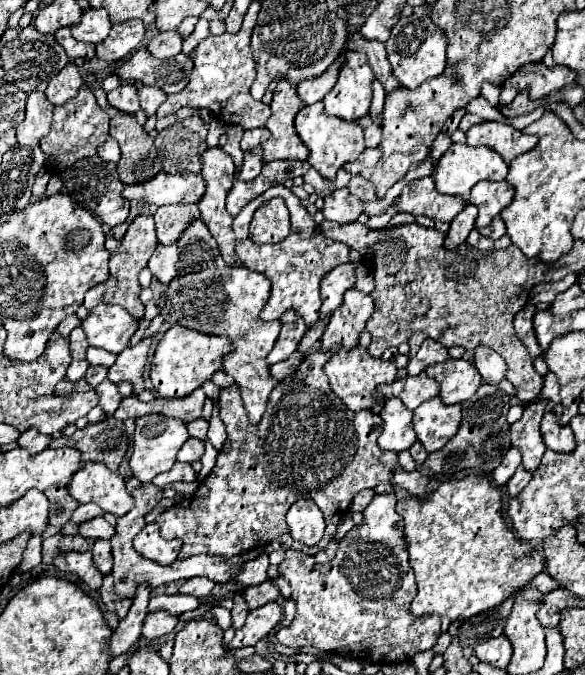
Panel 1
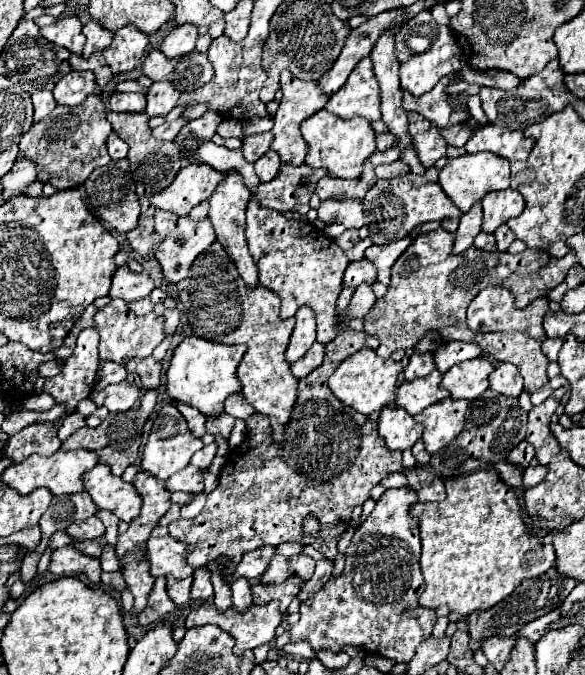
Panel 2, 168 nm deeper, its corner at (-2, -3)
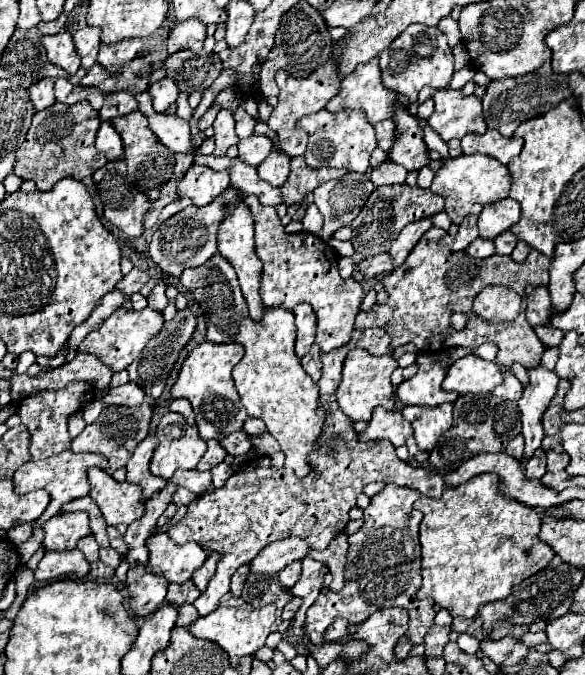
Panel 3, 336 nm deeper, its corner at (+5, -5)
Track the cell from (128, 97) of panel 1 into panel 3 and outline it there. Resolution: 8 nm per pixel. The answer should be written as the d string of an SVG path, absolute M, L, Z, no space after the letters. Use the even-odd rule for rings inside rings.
M117 91L117 93L109 93L105 97L105 103L103 103L99 115L103 121L111 121L113 117L127 115L135 109L137 109L137 99L129 91Z

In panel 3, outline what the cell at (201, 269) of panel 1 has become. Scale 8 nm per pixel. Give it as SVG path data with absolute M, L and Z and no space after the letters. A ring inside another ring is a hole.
M215 253L209 261L205 261L205 265L197 269L185 269L179 281L187 289L191 301L197 303L207 317L205 339L215 343L235 341L245 347L243 359L233 369L233 381L241 403L251 417L263 419L267 431L279 441L281 451L285 453L285 467L293 469L297 477L305 477L309 473L307 455L315 449L325 411L317 405L317 385L301 369L301 363L293 353L297 331L293 313L269 307L263 311L259 321L251 319L235 277L235 269L219 253Z

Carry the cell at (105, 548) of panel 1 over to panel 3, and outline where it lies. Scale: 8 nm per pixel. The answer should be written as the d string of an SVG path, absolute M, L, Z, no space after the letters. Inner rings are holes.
M111 547L101 549L101 551L99 551L99 559L101 559L105 565L113 567L113 569L117 569L119 563L121 563L121 555L119 555L115 549L111 549Z

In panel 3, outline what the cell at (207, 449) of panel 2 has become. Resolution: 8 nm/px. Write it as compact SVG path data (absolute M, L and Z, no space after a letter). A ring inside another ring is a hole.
M207 441L207 451L205 451L205 455L201 457L201 463L197 463L197 469L209 471L209 469L215 467L217 463L221 463L225 455L227 455L225 449L223 449L217 441Z

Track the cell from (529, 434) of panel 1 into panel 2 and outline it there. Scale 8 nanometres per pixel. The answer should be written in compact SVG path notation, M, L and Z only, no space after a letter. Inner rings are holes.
M548 397L542 405L534 407L528 417L526 441L536 447L536 457L540 465L548 465L550 459L560 451L560 445L550 431L550 417L554 415L556 407L558 407L558 401L554 397Z

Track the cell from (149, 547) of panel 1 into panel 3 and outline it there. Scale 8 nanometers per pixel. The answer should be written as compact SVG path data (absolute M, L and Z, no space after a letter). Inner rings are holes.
M153 533L147 539L149 563L147 571L165 577L173 583L183 583L191 579L191 573L203 565L207 553L197 543L177 545L167 533Z

